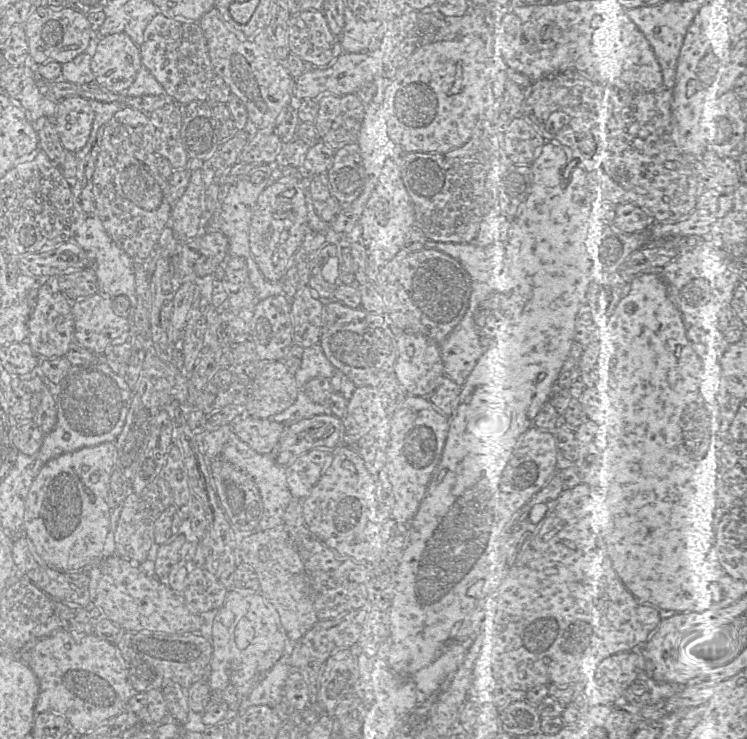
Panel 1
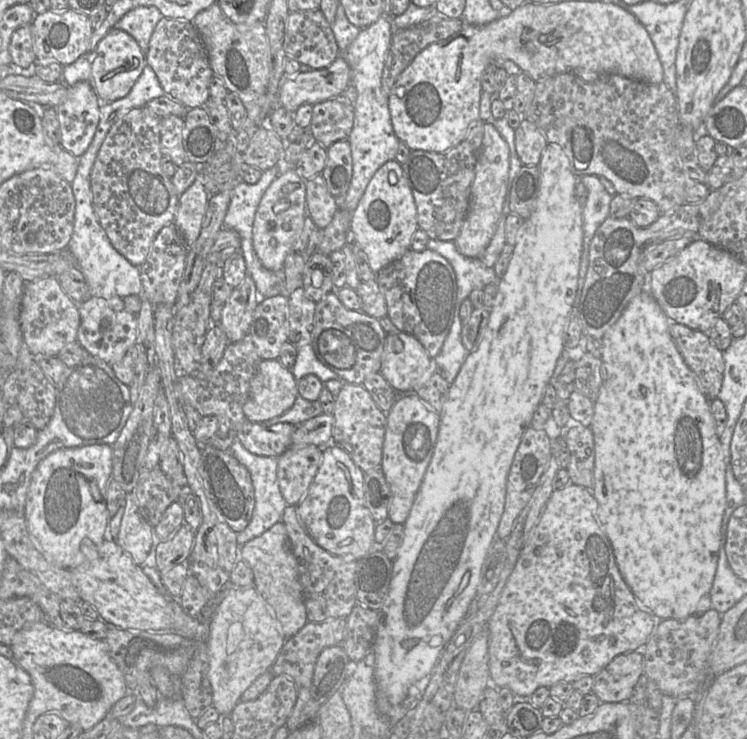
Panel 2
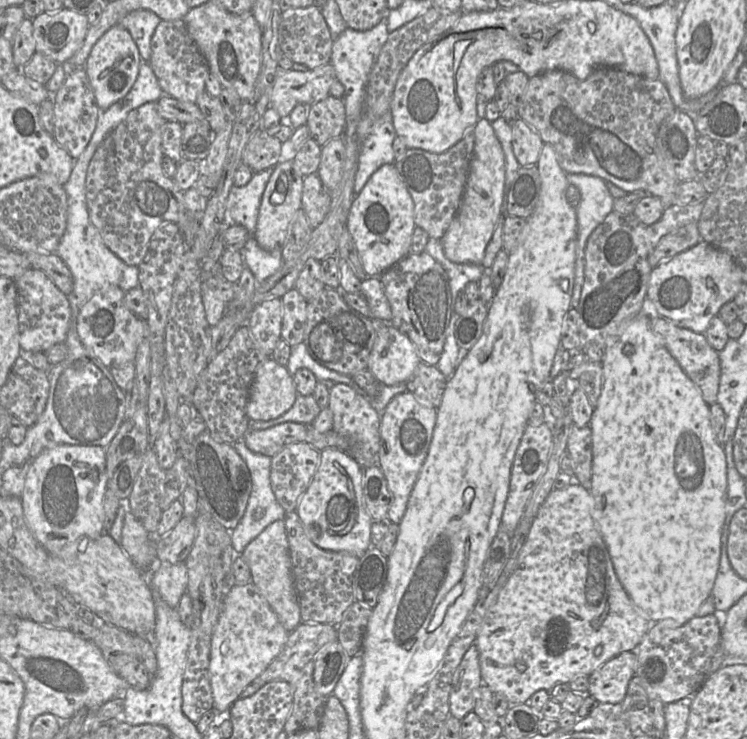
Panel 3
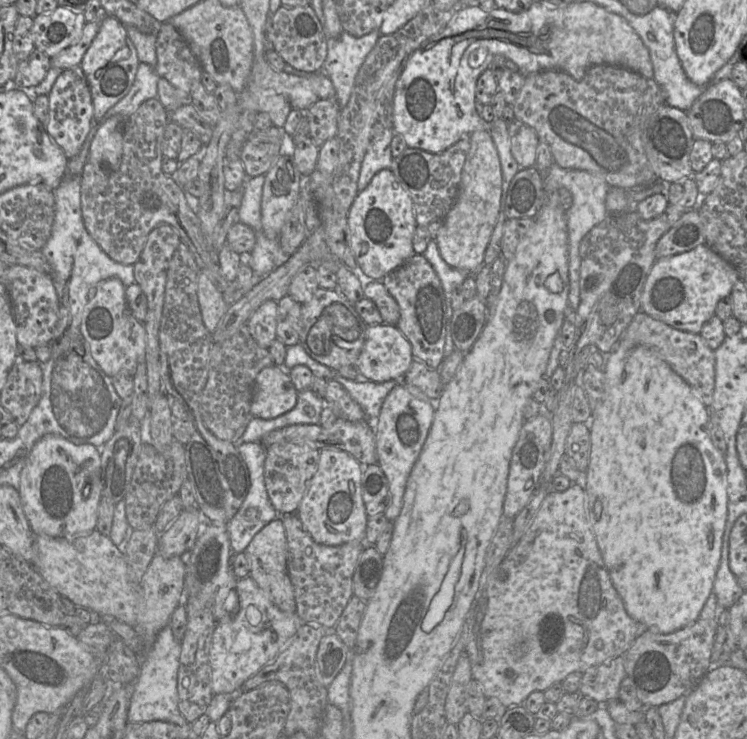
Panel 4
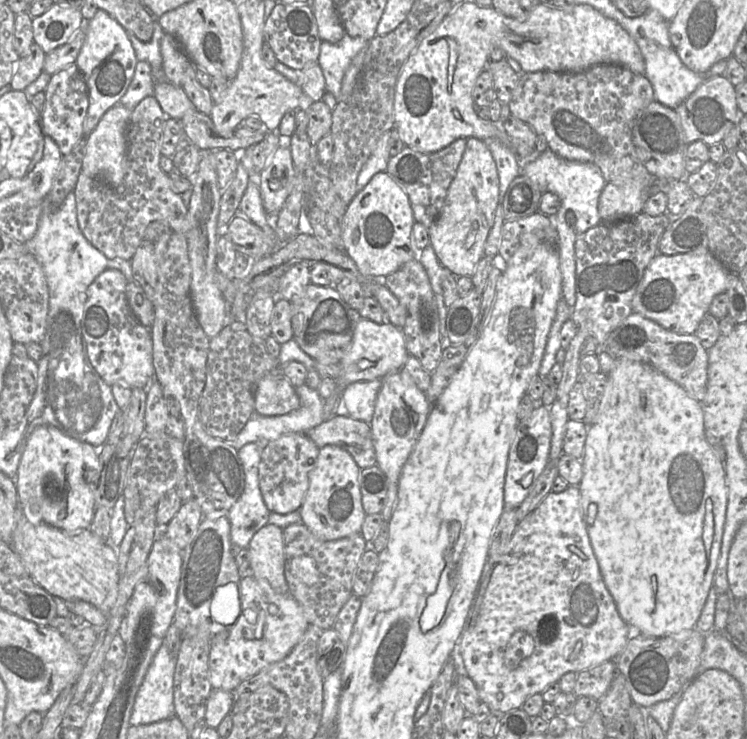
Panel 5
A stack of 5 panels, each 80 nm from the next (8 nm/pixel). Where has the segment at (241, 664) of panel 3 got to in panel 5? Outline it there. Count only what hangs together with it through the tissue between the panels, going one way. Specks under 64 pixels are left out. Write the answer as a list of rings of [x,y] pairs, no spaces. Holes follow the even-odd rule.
[[[253,576],[241,578],[238,590],[241,606],[240,615],[233,625],[218,633],[211,640],[208,660],[209,680],[212,688],[227,692],[233,692],[242,681],[285,658],[310,627],[302,608],[289,593],[277,593],[267,582],[259,581]]]

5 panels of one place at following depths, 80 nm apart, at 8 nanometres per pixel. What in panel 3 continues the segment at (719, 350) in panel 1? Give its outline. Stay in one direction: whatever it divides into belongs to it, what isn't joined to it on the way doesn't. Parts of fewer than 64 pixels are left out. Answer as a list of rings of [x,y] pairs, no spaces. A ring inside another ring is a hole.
[[[657,314],[650,317],[652,330],[663,338],[667,350],[697,386],[704,401],[709,406],[716,403],[721,373],[719,353],[708,343],[704,333],[679,327]]]

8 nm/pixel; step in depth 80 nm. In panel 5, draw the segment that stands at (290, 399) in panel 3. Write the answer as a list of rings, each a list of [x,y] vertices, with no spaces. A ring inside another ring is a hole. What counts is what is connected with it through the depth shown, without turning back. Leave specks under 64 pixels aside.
[[[281,371],[271,372],[260,380],[255,393],[255,413],[262,416],[284,415],[299,406],[295,387]]]

